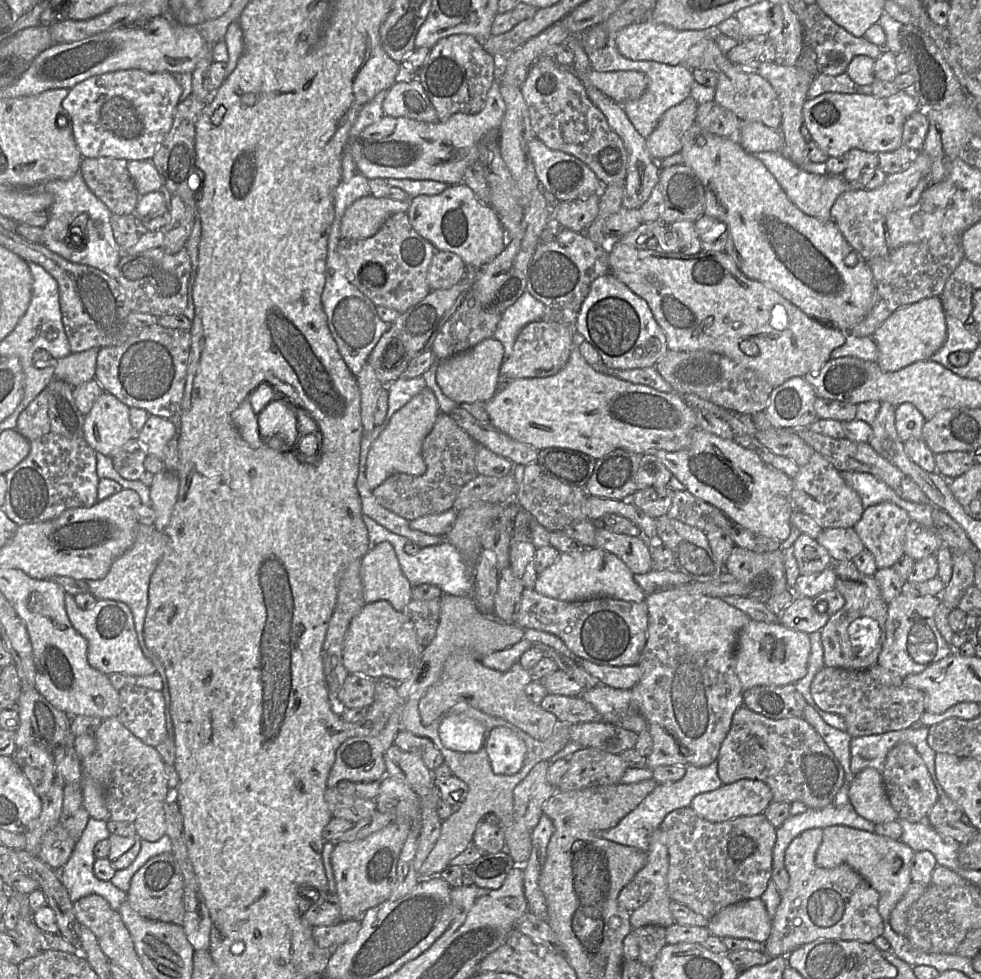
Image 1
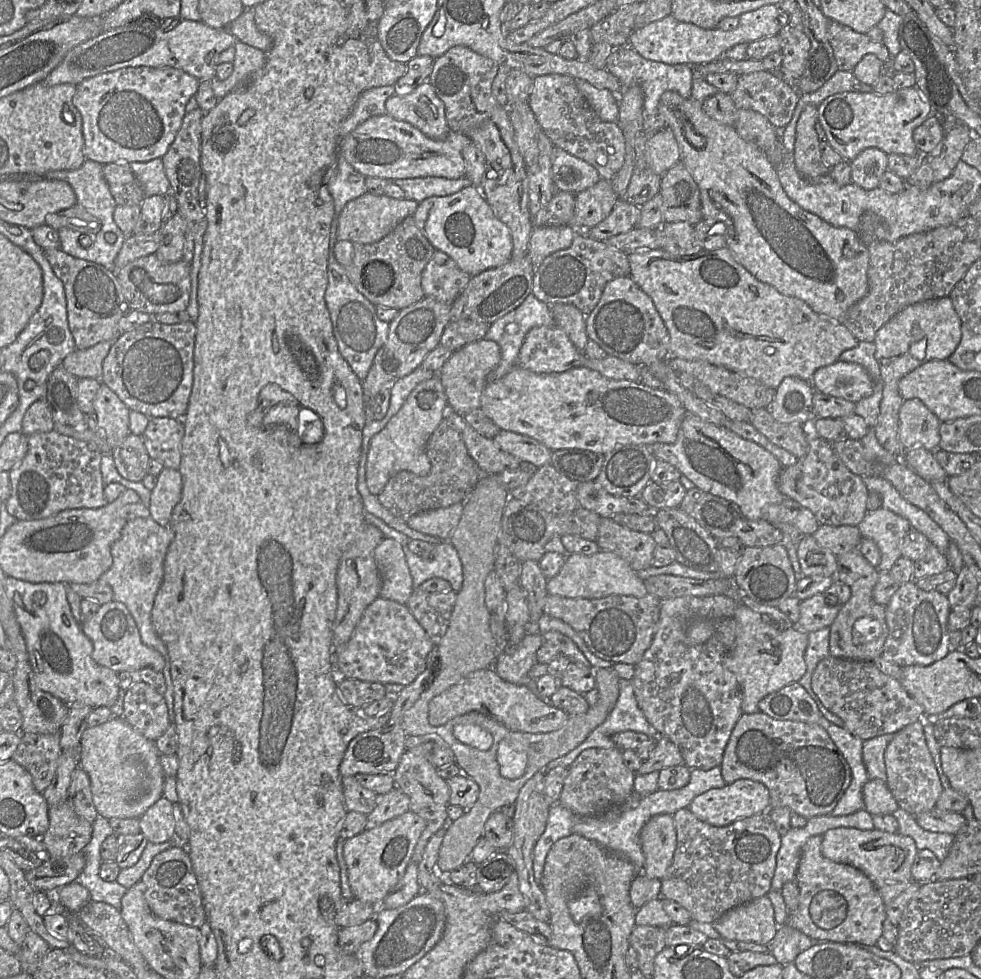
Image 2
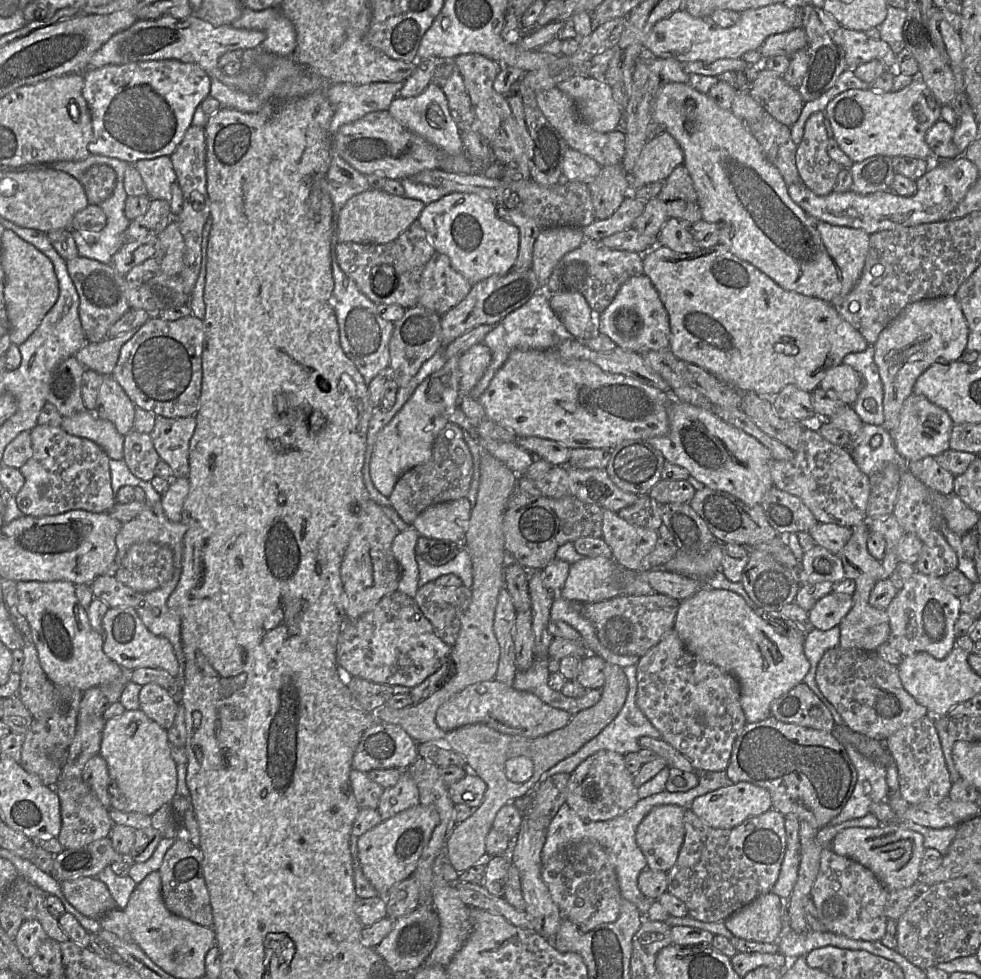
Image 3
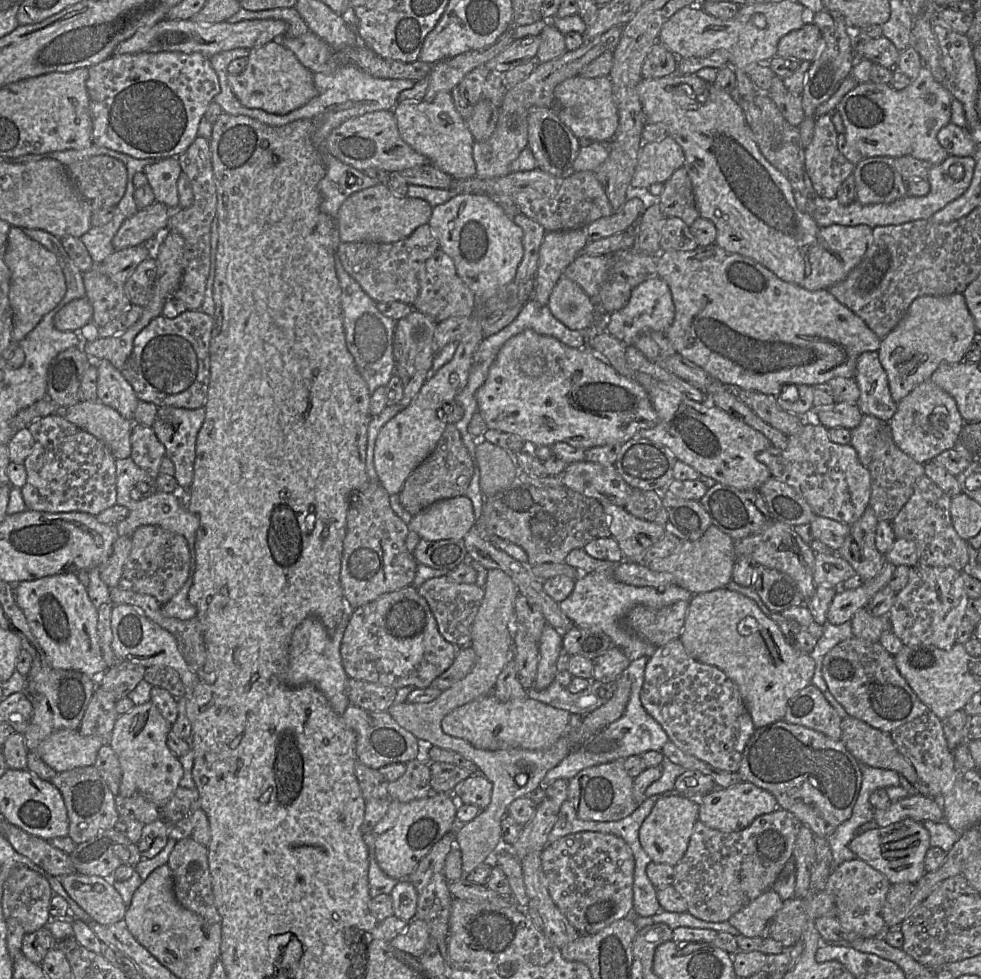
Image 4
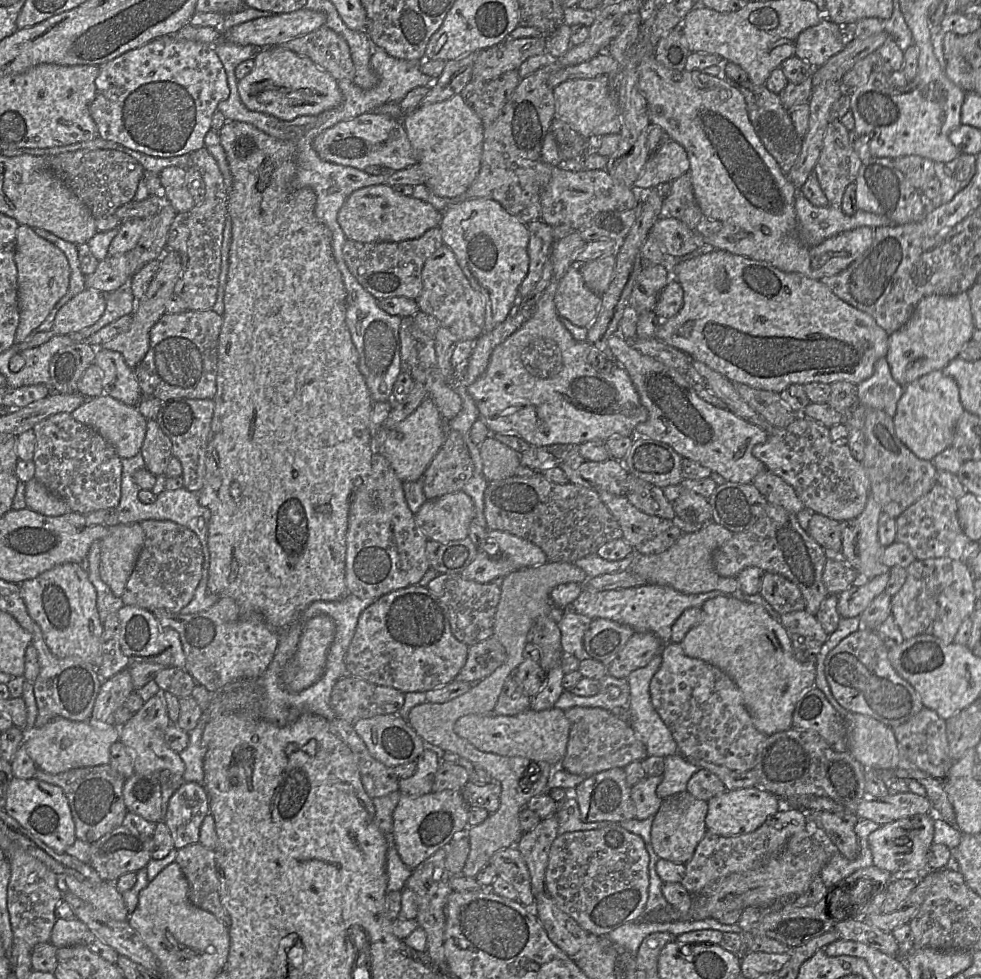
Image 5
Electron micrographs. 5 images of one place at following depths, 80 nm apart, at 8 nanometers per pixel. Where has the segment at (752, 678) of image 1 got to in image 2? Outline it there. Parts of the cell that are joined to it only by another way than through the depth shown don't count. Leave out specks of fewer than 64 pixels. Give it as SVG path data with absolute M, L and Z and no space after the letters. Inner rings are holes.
M736 604L733 618L736 622L736 638L733 648L725 655L723 665L735 674L742 690L742 711L759 712L758 704L768 694L798 682L806 673L804 659L808 645L808 633L797 627L780 630L761 620L746 607Z

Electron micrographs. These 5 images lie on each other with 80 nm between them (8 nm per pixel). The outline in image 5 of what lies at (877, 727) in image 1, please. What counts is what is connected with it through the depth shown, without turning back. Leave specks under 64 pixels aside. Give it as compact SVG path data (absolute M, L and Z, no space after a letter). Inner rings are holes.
M861 628L844 638L828 653L824 670L834 698L843 708L872 717L891 728L908 721L924 708L915 689L893 668L889 648L877 631Z

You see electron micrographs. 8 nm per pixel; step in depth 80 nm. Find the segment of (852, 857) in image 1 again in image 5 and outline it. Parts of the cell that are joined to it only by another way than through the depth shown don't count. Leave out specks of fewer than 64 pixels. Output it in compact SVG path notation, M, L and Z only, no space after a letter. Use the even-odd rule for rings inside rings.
M934 813L933 814L914 815L911 817L902 818L902 819L896 820L894 822L882 825L877 830L873 831L867 838L867 844L868 844L868 847L871 851L871 854L872 854L873 865L881 870L888 872L889 874L892 875L892 877L898 877L898 876L919 876L920 877L926 871L932 871L932 870L927 870L926 857L927 857L927 852L928 852L930 846L933 844L934 818L935 818Z

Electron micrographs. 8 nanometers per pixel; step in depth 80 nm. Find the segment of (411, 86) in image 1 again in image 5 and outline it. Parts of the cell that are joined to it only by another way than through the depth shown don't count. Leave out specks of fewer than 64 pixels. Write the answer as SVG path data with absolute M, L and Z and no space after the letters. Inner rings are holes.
M461 93L406 112L402 124L417 155L417 164L425 173L424 184L440 197L456 198L464 194L480 172L485 127Z

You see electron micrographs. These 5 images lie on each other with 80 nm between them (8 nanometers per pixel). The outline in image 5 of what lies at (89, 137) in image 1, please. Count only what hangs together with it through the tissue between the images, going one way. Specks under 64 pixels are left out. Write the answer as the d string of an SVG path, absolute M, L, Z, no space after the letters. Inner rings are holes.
M173 36L156 38L139 48L125 52L119 57L99 66L99 68L100 72L95 80L96 97L90 106L91 116L98 128L98 137L103 140L119 143L130 150L141 152L152 157L177 157L191 154L192 152L205 147L205 137L212 129L213 115L218 110L219 103L227 100L230 95L227 74L215 51L215 46L201 42L179 40Z

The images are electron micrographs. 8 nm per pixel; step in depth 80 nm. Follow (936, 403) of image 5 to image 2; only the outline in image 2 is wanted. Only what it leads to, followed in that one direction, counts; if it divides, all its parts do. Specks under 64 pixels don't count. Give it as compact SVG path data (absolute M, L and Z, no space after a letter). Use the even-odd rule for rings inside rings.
M904 400L899 411L899 440L906 450L923 447L935 453L940 450L941 423L921 400Z

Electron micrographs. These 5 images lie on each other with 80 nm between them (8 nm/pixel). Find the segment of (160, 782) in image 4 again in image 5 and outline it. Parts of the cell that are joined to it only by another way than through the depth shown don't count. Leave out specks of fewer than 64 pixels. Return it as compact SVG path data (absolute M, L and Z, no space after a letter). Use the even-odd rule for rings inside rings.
M163 690L146 701L133 716L120 727L119 741L133 750L134 773L152 774L162 770L169 770L173 775L182 776L185 772L185 763L180 754L172 750L164 739L164 731L171 723Z

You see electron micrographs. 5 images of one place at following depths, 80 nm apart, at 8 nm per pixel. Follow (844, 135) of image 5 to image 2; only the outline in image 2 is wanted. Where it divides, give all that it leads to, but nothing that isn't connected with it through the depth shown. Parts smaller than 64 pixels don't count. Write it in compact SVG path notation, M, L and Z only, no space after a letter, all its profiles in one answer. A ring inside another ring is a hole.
M807 104L797 121L792 157L798 172L810 180L830 176L830 168L822 161L816 123L817 107Z

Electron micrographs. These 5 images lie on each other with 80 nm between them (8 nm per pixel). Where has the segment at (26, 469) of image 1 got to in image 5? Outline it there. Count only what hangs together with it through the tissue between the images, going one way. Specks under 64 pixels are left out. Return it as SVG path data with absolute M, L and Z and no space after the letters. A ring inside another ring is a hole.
M59 413L32 429L36 437L34 478L62 498L72 512L86 515L116 508L121 497L121 458L112 445L93 428L76 421L69 413Z

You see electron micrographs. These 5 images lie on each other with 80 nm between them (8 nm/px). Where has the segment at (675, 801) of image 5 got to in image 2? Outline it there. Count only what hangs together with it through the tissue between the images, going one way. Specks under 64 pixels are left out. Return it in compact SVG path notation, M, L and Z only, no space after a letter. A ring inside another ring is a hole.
M659 814L650 818L642 827L639 839L645 856L643 875L662 879L673 863L677 847L673 816Z

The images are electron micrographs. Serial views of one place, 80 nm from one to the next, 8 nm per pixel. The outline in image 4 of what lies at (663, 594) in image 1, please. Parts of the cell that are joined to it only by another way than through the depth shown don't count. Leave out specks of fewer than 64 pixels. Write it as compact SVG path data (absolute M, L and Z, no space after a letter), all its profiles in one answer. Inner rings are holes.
M674 639L657 647L648 658L640 701L647 713L661 725L669 740L682 752L719 770L737 773L743 750L756 728L737 686L723 671L693 659L681 641Z

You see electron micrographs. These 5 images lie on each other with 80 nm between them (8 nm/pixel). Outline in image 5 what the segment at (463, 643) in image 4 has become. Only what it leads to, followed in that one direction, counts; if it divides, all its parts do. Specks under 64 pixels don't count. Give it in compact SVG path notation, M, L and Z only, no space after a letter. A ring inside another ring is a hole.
M447 573L432 579L427 588L447 606L449 623L455 638L472 646L492 637L494 617L501 596L498 582L479 583L464 579L460 574Z

